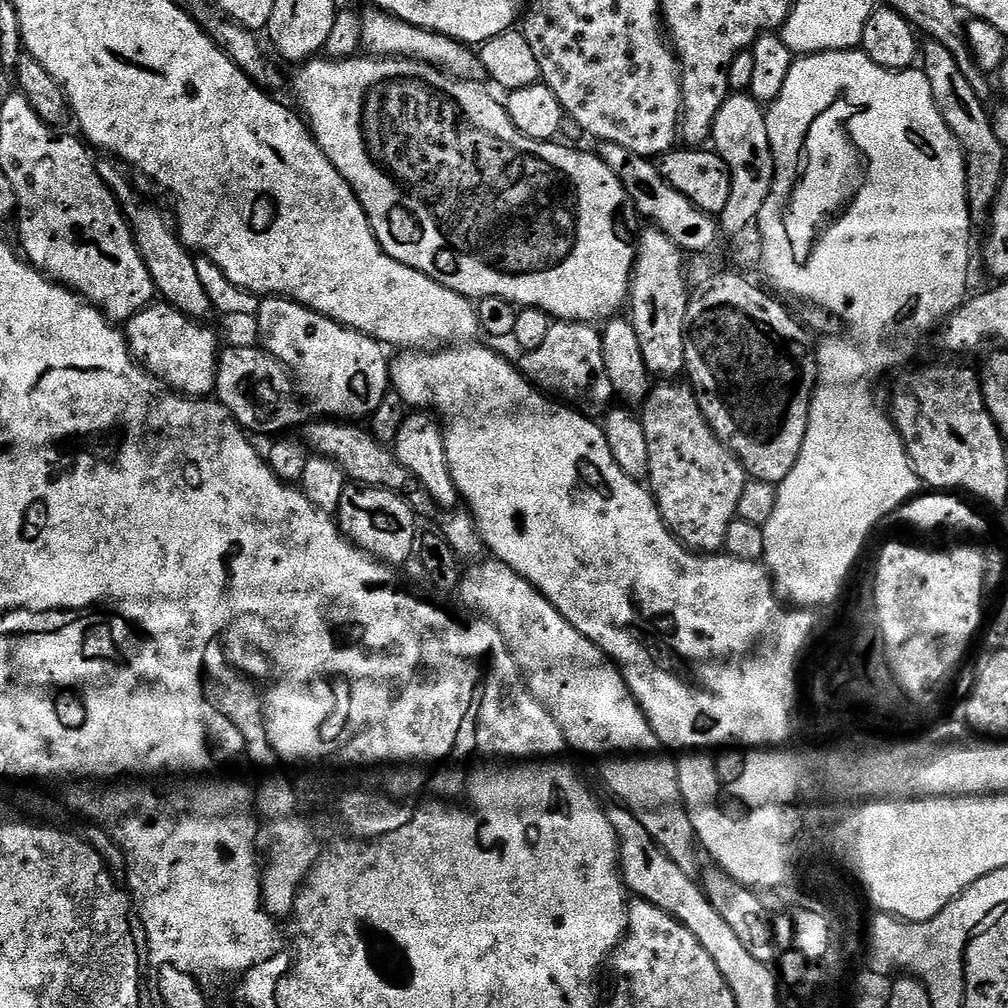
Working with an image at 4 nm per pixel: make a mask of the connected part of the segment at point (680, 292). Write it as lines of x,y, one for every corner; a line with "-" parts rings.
655,226
645,227
645,232
638,236
636,249
636,264
632,267
632,279
628,285
627,303
632,304
630,319
634,326
634,334
638,334
638,347
642,350
642,359
646,362
646,370
656,378
676,378
685,371
686,342
684,341
684,323
690,287
684,277
684,260
686,253
675,244
661,228

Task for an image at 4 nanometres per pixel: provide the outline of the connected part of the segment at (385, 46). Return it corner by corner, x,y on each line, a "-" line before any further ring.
368,10
368,13
363,13
360,16
360,25
362,26
360,47
369,57
416,60
420,64
437,68
439,72
443,72
445,76
451,76
453,80
480,82
485,79
484,67
479,55
469,45
451,40
441,32
431,32
425,28
410,26
410,22
402,22
397,16
391,16
388,12
379,10

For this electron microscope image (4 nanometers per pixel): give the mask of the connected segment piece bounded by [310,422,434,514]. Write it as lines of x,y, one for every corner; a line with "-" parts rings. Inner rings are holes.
324,422
312,428
312,444
310,448
315,455
324,456
338,464
344,475
353,485
366,488
380,488
382,491
392,491
410,495
410,503
416,514
433,511
432,499
419,487
412,473
404,469
398,462
395,451
389,445
374,439
367,427
356,422
-
364,427
364,428
360,428

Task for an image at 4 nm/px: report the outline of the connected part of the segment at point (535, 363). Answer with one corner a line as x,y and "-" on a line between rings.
556,320
550,326
550,334
546,334
542,346
519,357
518,367
531,384
549,397
575,408
577,412
603,413
613,403
614,393
610,386
610,374
606,374
606,358
602,358
600,333
601,329
591,324

